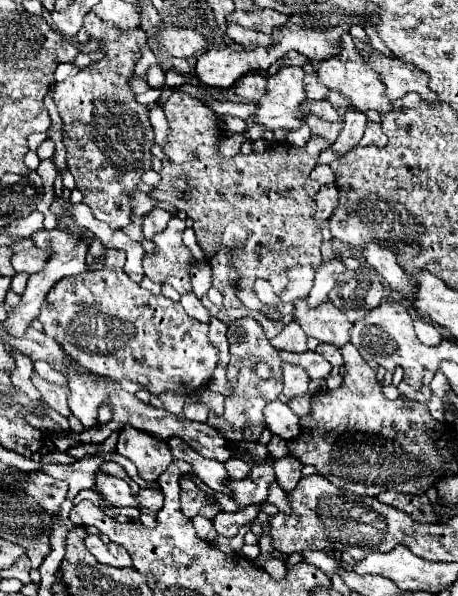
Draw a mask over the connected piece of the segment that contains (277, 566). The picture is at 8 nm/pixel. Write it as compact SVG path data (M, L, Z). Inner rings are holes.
M273 558L263 565L264 570L273 578L281 580L286 575L286 567L283 560Z

